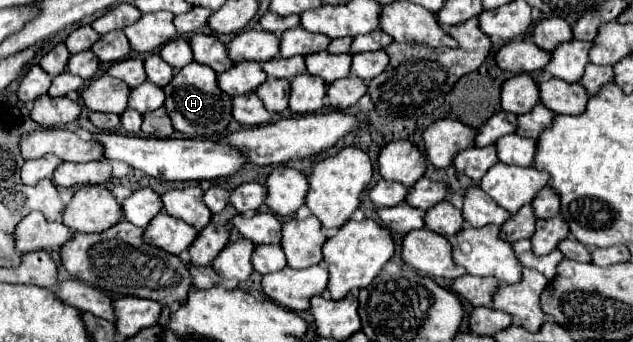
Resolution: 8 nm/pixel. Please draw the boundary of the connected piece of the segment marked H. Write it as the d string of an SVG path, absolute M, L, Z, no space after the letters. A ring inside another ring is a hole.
M191 62L181 68L171 82L163 88L165 92L165 110L171 118L171 124L177 132L185 136L213 136L221 134L231 120L231 96L221 92L217 86L217 74L205 66Z

